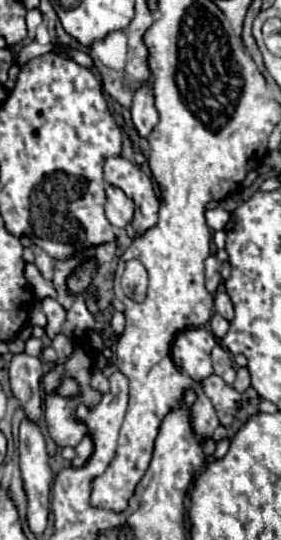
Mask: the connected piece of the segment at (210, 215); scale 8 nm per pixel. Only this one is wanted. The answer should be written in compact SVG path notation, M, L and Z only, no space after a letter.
M218 206L214 209L208 209L205 212L205 218L207 225L214 231L219 231L225 228L231 218L231 214Z

